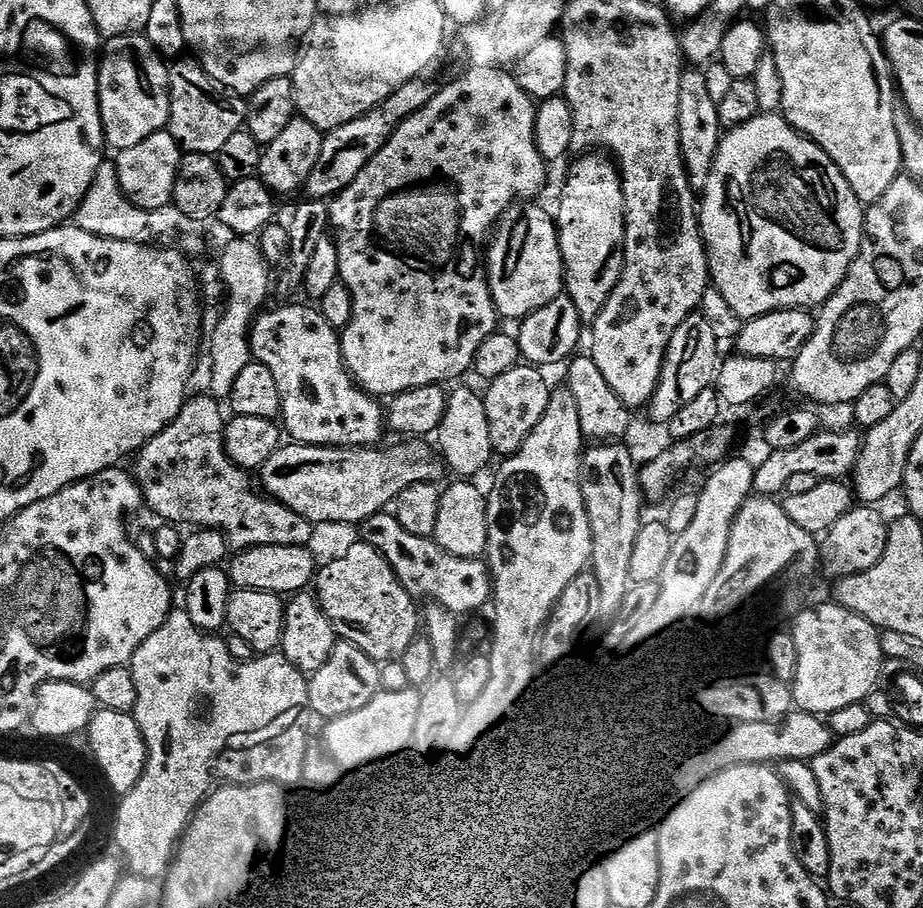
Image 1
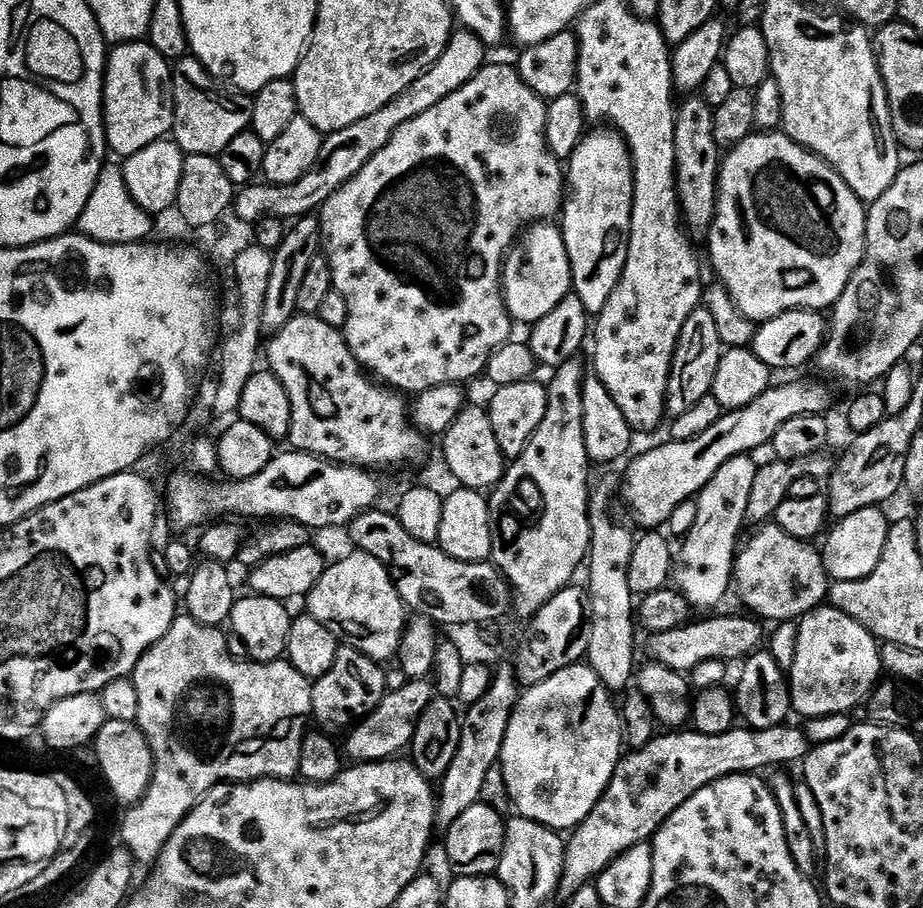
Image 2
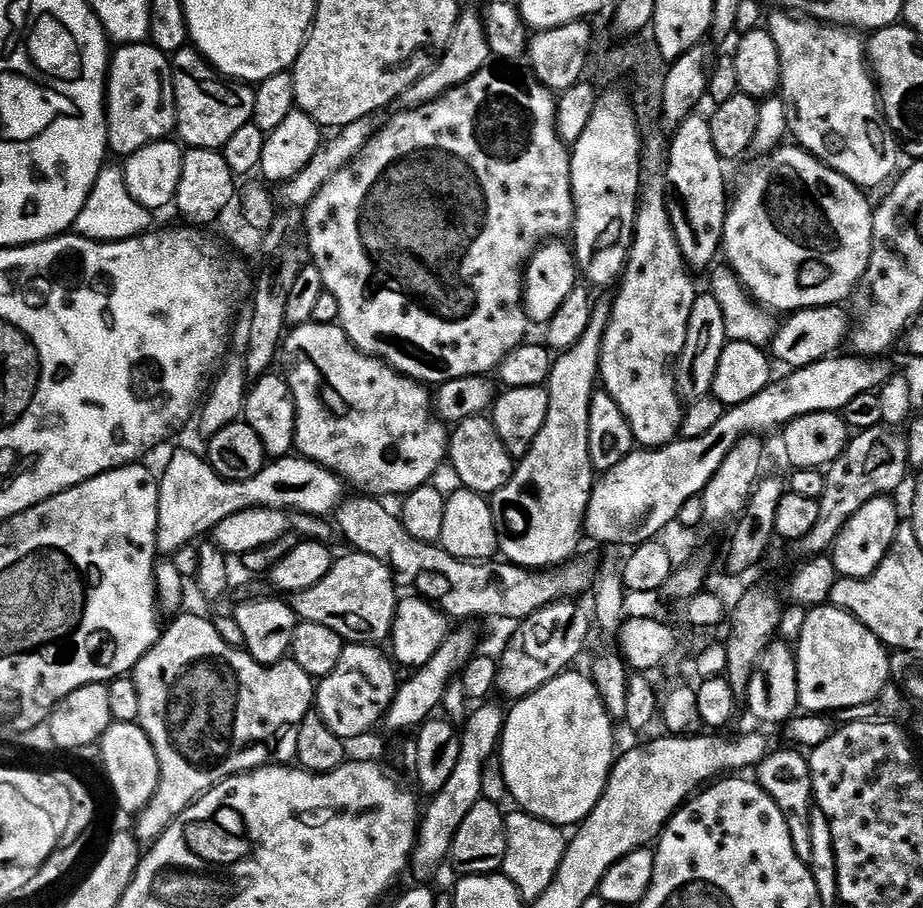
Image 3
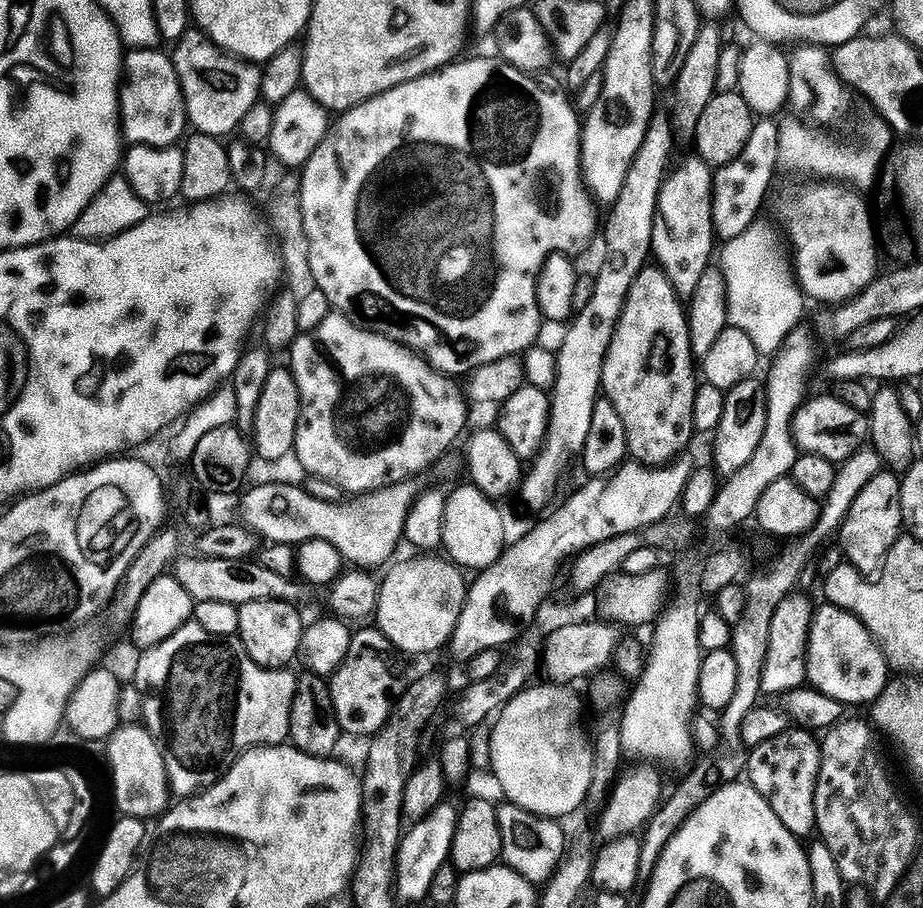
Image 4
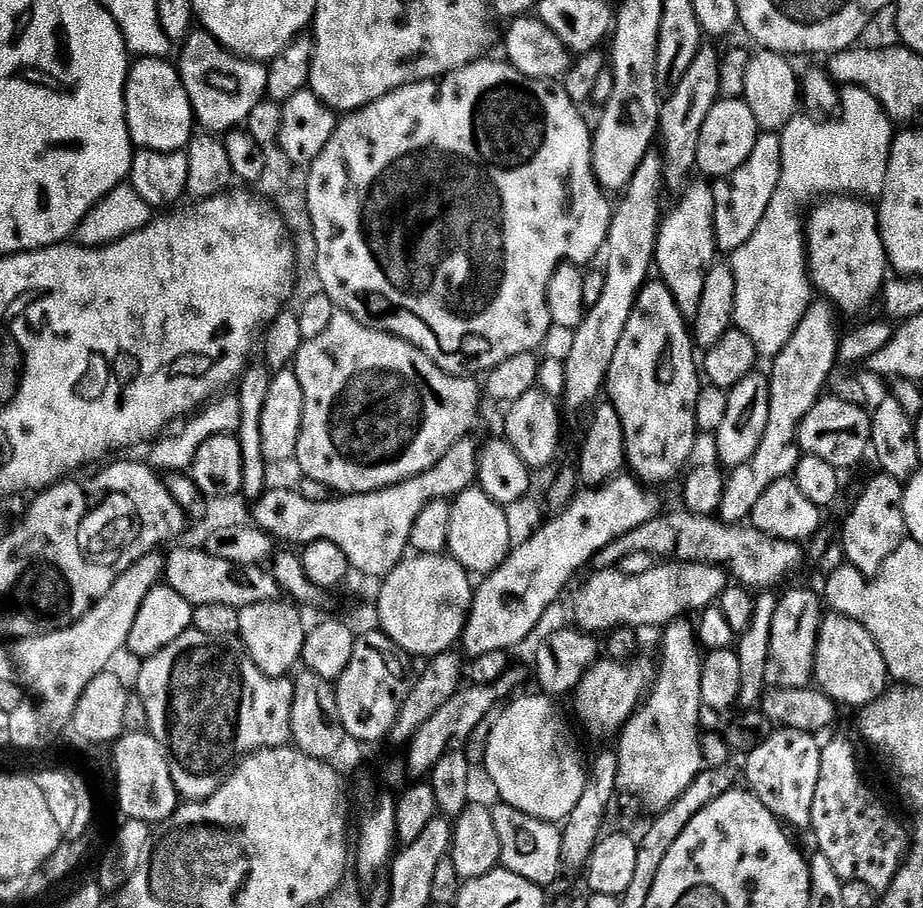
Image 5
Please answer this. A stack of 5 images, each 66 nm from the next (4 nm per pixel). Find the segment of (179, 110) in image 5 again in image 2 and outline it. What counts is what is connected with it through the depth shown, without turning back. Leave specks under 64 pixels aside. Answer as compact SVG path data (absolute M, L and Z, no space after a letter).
M133 42L130 44L117 44L107 53L106 63L104 65L104 138L109 149L112 148L120 155L120 158L127 158L138 154L138 150L142 150L146 146L150 146L150 142L165 139L171 133L174 123L174 105L172 102L172 70L169 61L162 58L162 54L147 42Z

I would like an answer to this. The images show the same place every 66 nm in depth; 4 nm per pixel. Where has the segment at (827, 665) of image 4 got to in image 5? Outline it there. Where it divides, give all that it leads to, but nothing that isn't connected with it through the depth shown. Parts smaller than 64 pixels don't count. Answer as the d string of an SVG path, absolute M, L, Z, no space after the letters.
M835 614L825 615L820 621L814 680L820 691L840 706L872 704L890 684L886 664L872 636L858 622Z

